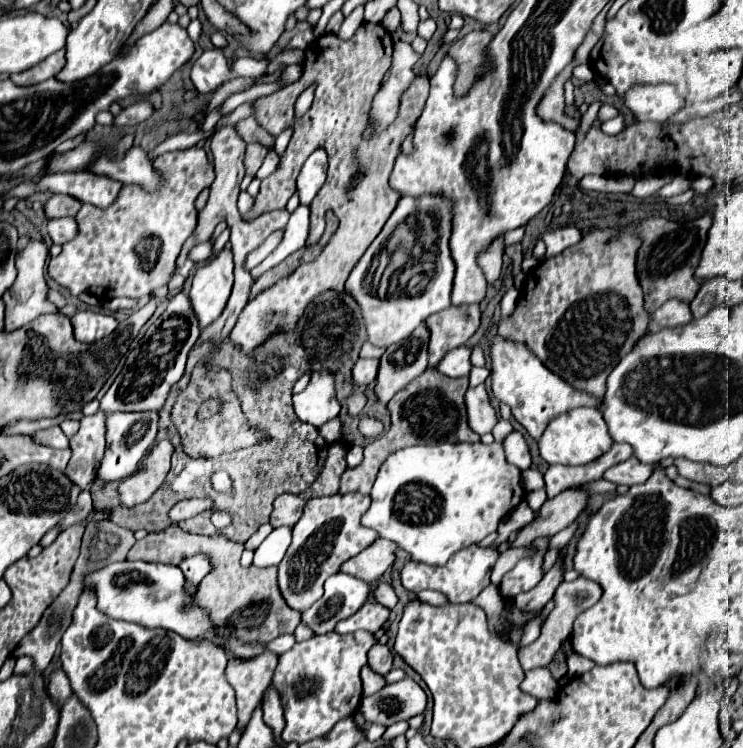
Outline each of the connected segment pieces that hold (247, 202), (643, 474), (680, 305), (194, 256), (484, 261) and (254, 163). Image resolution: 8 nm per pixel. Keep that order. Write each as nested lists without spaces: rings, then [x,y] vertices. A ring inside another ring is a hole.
[[[241,191],[238,197],[237,206],[240,214],[243,216],[250,212],[254,205],[255,198],[250,196],[248,192]]]
[[[634,456],[628,458],[626,462],[620,462],[616,466],[612,466],[610,470],[606,470],[604,478],[614,482],[614,484],[626,484],[626,486],[634,486],[644,482],[652,472],[652,466],[648,464],[640,464]]]
[[[668,300],[658,310],[652,312],[652,322],[650,322],[648,332],[658,332],[658,328],[686,324],[690,320],[692,320],[690,304],[686,304],[682,300]]]
[[[198,244],[190,250],[190,260],[194,262],[204,262],[212,258],[212,244]]]
[[[504,236],[494,238],[480,254],[478,254],[478,266],[484,270],[484,276],[488,284],[494,284],[494,280],[500,276],[502,268],[502,256],[504,256]]]
[[[258,142],[247,145],[244,164],[246,164],[246,174],[248,174],[248,176],[254,176],[254,174],[258,172],[258,168],[262,166],[266,154],[268,154],[268,148],[262,146],[262,144],[258,144]]]

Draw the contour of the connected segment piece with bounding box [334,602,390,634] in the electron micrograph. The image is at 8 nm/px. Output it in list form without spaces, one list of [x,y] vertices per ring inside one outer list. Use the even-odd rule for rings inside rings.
[[[366,602],[354,616],[340,620],[334,630],[338,634],[350,634],[350,632],[356,632],[356,630],[378,632],[384,626],[384,622],[388,620],[388,614],[390,614],[390,610],[384,608],[382,604]]]

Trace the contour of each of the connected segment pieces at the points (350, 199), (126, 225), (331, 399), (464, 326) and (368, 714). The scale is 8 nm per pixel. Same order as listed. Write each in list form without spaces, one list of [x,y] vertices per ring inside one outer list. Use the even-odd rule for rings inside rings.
[[[362,22],[350,40],[340,40],[336,34],[324,34],[306,48],[306,62],[302,78],[298,82],[288,84],[274,94],[260,96],[252,102],[254,118],[264,130],[268,130],[272,136],[278,136],[282,130],[292,128],[292,140],[280,160],[278,172],[262,180],[260,192],[256,196],[256,206],[244,220],[252,220],[262,212],[284,208],[294,190],[294,182],[304,160],[316,148],[324,148],[328,152],[330,168],[324,186],[310,205],[310,230],[306,246],[315,244],[322,236],[328,210],[338,216],[340,230],[336,230],[328,246],[322,250],[322,256],[318,256],[310,264],[300,264],[288,276],[288,280],[278,280],[274,286],[258,292],[258,296],[246,304],[238,318],[238,324],[230,334],[230,342],[240,348],[242,354],[250,354],[266,340],[290,332],[316,296],[328,290],[342,294],[344,282],[350,276],[352,268],[362,258],[366,248],[374,242],[374,238],[380,234],[382,226],[386,224],[400,200],[398,192],[388,188],[390,168],[394,166],[394,160],[400,154],[400,146],[408,136],[410,126],[416,122],[424,108],[430,84],[428,78],[414,80],[402,100],[398,118],[376,138],[364,140],[362,132],[368,124],[370,102],[380,88],[382,76],[392,64],[392,52],[392,36],[382,24]],[[314,82],[318,84],[318,88],[312,108],[304,116],[296,118],[294,102],[298,94]]]
[[[198,146],[162,154],[158,156],[158,164],[162,164],[162,172],[170,172],[170,180],[166,180],[166,184],[158,192],[142,192],[142,188],[130,184],[122,188],[122,196],[118,196],[118,200],[106,210],[96,208],[92,204],[84,204],[80,208],[80,212],[76,214],[76,220],[80,224],[78,236],[64,244],[60,256],[50,260],[48,274],[52,276],[52,280],[68,288],[74,296],[90,292],[100,300],[110,300],[114,296],[146,300],[146,296],[150,296],[154,288],[164,286],[168,282],[182,244],[196,228],[194,202],[198,194],[214,182],[214,165],[206,156],[204,148]]]
[[[312,372],[312,382],[308,388],[294,394],[294,410],[312,426],[320,426],[322,422],[336,418],[340,414],[340,404],[334,392],[334,378],[330,378],[330,374]]]
[[[462,304],[450,306],[448,310],[436,312],[424,322],[430,332],[428,356],[430,366],[436,364],[446,352],[462,346],[480,326],[480,306],[478,304]]]
[[[404,678],[384,686],[372,696],[364,696],[358,710],[366,718],[366,724],[390,726],[422,714],[426,710],[426,702],[426,692],[412,678]]]

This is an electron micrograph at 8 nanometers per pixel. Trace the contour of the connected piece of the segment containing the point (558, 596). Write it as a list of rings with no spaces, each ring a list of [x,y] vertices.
[[[582,576],[576,578],[574,582],[562,582],[562,584],[558,586],[556,594],[554,594],[554,610],[550,612],[546,624],[542,626],[542,634],[540,634],[538,640],[534,640],[530,646],[524,646],[524,648],[518,650],[518,658],[520,658],[522,668],[524,668],[524,670],[544,668],[544,666],[552,660],[554,652],[560,648],[560,642],[570,636],[574,618],[576,618],[580,612],[588,610],[590,604],[596,604],[598,598],[600,598],[600,594],[602,594],[602,588],[600,588],[596,582],[590,582],[590,580],[582,578]]]

